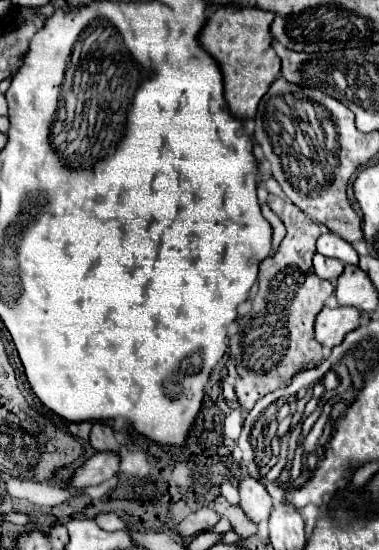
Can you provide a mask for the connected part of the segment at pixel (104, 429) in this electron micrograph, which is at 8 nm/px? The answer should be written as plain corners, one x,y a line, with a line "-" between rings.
103,422
93,424
89,440
91,440
91,446
95,450
119,450
119,444
117,444
117,440
113,436
113,430

